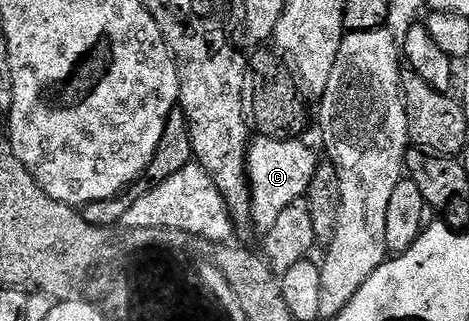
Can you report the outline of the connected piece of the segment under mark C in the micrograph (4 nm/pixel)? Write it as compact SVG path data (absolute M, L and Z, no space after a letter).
M269 136L255 137L248 148L248 183L252 190L252 219L260 230L267 230L278 222L282 210L307 193L316 173L318 157L314 149L304 144L303 139L272 139Z

